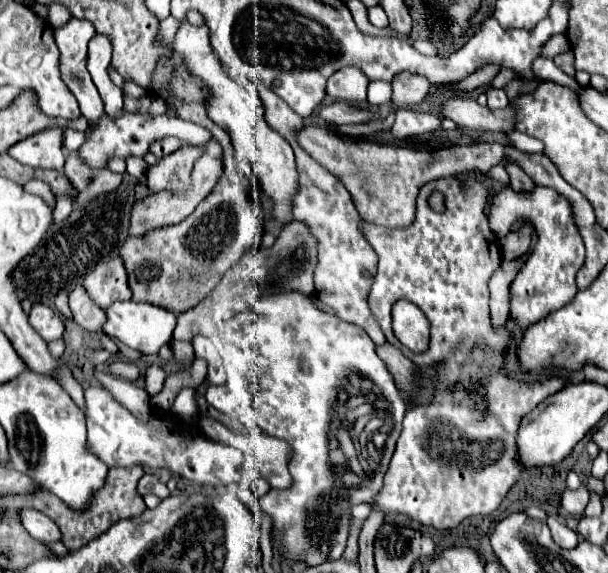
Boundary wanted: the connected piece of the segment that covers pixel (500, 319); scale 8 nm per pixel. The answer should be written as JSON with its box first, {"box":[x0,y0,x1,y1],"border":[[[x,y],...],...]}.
{"box":[490,260,520,328],"border":[[[520,260],[502,262],[496,274],[490,278],[490,316],[494,328],[502,328],[508,320],[508,288],[520,264]]]}

